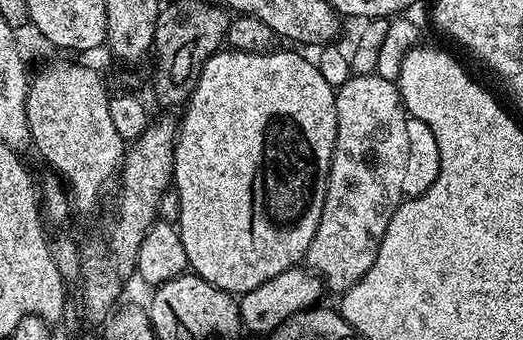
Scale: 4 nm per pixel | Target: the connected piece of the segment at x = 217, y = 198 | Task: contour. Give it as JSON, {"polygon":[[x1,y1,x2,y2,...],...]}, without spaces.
{"polygon":[[223,48,212,54,194,79,193,89,185,102,187,111,183,114,183,123,180,121,177,126,173,189,181,196,181,216,177,225,181,244,185,244,187,265,206,282,227,291,232,296,247,294,265,280,271,280,273,276,285,270,298,267,307,257,309,244,313,244,313,236,317,232,321,212,325,208,327,177,337,140,336,87,330,86,325,76,321,76,314,61,310,62,309,59,302,58,291,50,279,49,250,54,244,50]]}

